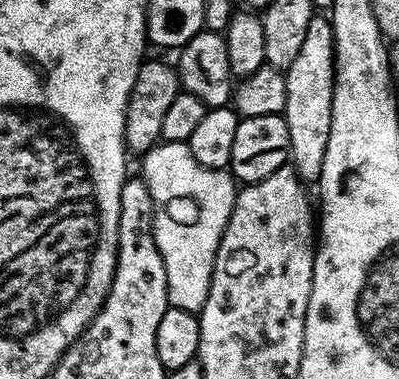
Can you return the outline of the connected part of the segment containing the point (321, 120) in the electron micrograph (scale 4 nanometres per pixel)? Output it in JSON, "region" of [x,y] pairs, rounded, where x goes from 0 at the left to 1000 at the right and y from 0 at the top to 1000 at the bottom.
{"region":[[[787,45],[769,66],[769,100],[749,150],[714,187],[719,266],[709,296],[719,351],[729,361],[724,414],[744,464],[767,488],[805,470],[810,414],[820,406],[820,361],[830,361],[830,266],[835,264],[835,66],[822,47]]]}

